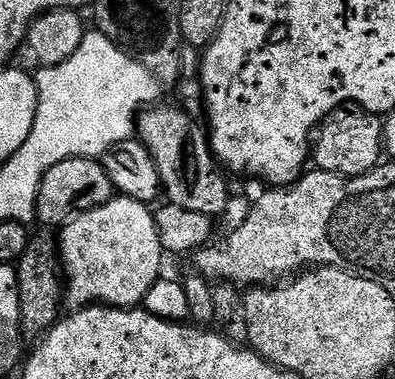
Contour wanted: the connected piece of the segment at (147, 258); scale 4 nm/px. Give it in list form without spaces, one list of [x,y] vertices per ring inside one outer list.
[[[114,196],[106,204],[76,215],[59,234],[59,264],[69,307],[99,304],[136,308],[162,277],[160,265],[166,259],[166,251],[158,236],[155,213],[143,202]]]

